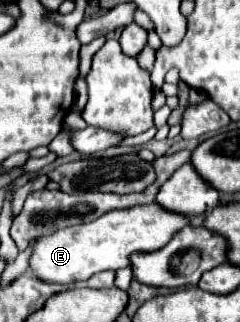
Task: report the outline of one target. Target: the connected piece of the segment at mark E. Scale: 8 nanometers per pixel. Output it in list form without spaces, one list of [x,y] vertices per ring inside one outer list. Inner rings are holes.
[[[144,205],[144,207],[128,207],[108,211],[102,217],[60,229],[48,237],[40,237],[32,241],[30,255],[30,271],[46,283],[70,285],[76,281],[86,281],[92,275],[112,269],[118,271],[128,267],[128,255],[134,251],[156,251],[166,245],[180,227],[186,227],[188,219],[182,215],[174,215],[160,205]]]

